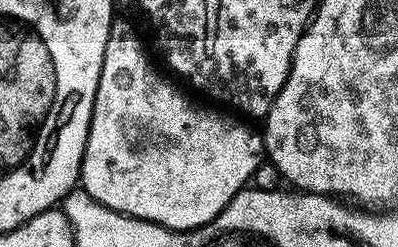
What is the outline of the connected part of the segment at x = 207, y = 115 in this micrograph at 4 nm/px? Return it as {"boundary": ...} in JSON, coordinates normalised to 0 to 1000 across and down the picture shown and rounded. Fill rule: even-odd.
{"boundary":[[[289,81],[261,206],[226,543],[206,632],[201,749],[229,806],[294,862],[440,935],[500,927],[543,887],[568,826],[621,761],[618,729],[663,652],[663,555],[578,474],[495,441],[417,312],[387,283],[354,158],[327,134],[324,93]]]}

